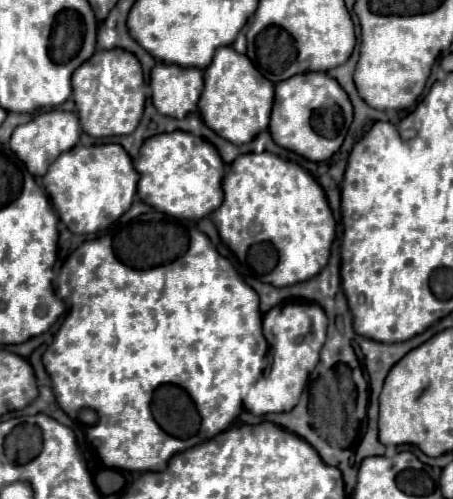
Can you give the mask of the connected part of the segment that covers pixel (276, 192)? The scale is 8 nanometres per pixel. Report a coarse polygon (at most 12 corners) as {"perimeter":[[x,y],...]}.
{"perimeter":[[241,154],[215,214],[261,282],[291,286],[329,260],[335,218],[317,180]]}

